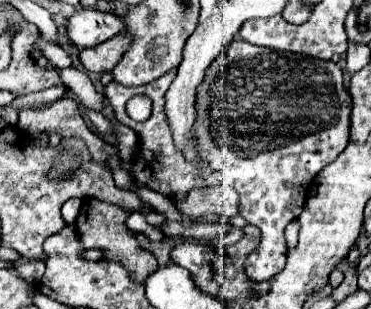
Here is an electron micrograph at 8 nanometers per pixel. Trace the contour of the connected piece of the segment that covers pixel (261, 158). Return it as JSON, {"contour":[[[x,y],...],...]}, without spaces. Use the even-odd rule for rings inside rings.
{"contour":[[[234,39],[226,51],[206,69],[202,85],[196,89],[196,121],[192,127],[192,137],[196,141],[196,151],[200,155],[198,163],[186,161],[182,151],[174,145],[170,125],[164,113],[164,95],[176,77],[176,69],[164,73],[158,81],[140,87],[126,87],[116,81],[104,87],[104,97],[108,97],[114,115],[120,123],[128,125],[138,135],[138,149],[132,161],[132,179],[136,187],[148,187],[170,201],[180,201],[196,187],[230,185],[240,195],[240,217],[260,229],[260,245],[252,251],[244,263],[244,273],[250,281],[268,281],[280,273],[286,265],[286,243],[284,227],[294,221],[306,203],[312,179],[316,173],[334,161],[348,145],[350,139],[350,113],[352,95],[344,85],[342,69],[334,61],[322,61],[298,53],[278,53],[274,49],[254,47],[246,41]],[[136,95],[148,95],[152,99],[152,117],[144,123],[132,121],[126,113],[126,101]]]}

